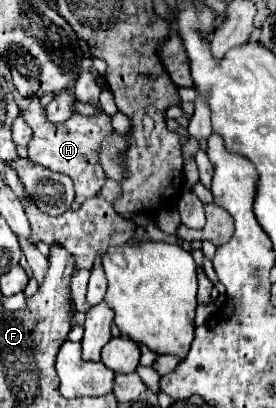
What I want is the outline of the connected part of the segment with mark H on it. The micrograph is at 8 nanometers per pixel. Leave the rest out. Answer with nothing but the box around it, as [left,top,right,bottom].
[20,94,112,202]

